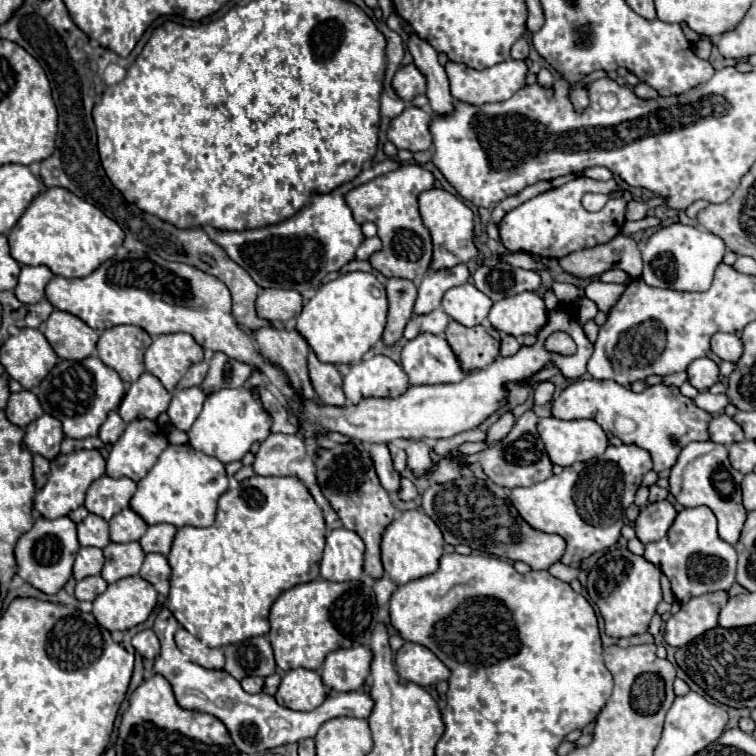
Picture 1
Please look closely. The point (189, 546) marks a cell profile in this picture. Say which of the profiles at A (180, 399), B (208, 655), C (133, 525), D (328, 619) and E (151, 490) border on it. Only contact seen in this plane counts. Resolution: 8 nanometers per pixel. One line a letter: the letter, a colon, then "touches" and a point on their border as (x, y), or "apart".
A: apart
B: touches (199, 638)
C: apart
D: touches (280, 595)
E: touches (215, 514)

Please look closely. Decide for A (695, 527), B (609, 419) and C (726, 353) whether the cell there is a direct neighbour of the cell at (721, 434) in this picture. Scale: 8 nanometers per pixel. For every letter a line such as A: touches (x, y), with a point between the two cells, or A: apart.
A: apart
B: touches (707, 428)
C: apart

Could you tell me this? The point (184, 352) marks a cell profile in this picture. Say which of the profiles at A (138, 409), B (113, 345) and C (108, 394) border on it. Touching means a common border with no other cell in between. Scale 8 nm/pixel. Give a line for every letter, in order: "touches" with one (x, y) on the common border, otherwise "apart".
A: touches (160, 381)
B: touches (144, 353)
C: apart

